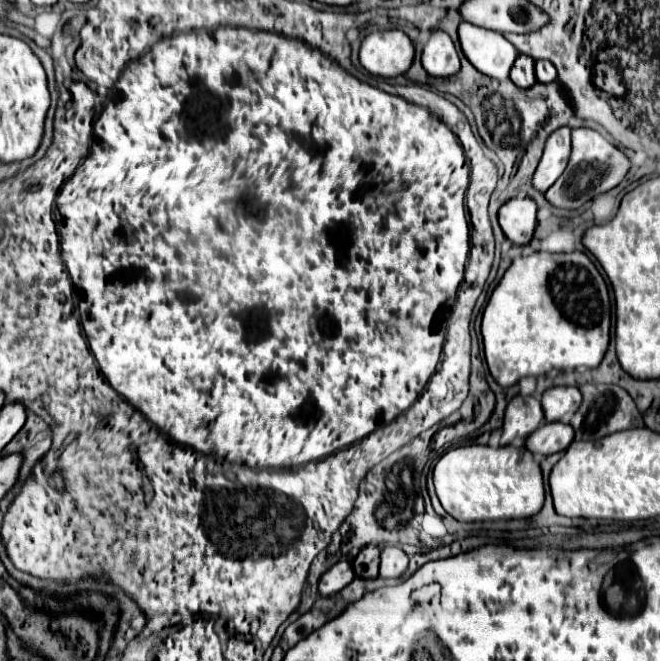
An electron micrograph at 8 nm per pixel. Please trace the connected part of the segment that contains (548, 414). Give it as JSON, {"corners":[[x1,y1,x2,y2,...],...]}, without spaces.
{"corners":[[555,386,543,392,541,406,545,412,545,422,569,418,581,404,581,392,575,386]]}

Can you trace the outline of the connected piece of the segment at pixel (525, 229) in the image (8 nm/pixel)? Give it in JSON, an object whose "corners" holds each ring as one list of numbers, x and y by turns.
{"corners":[[513,198,499,210,499,226,513,244,525,246,533,238,537,206,531,198]]}

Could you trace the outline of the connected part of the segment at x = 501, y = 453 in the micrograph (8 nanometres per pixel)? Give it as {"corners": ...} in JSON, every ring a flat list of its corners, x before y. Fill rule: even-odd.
{"corners":[[461,446,449,450,433,470,433,482,441,506,459,522,529,518,535,516,545,500,541,468,533,454,523,446]]}

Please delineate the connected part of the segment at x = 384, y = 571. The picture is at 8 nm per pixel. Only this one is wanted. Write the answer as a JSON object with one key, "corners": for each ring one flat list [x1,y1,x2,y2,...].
{"corners":[[387,546,381,550,381,570,379,576,383,578,397,578,407,570,409,558,407,554,397,546]]}

